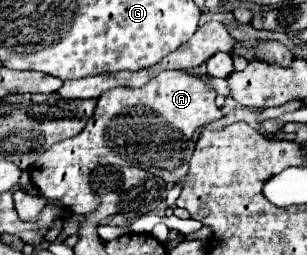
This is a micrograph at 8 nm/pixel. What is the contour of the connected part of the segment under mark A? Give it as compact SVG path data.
M182 70L160 72L140 88L110 88L98 98L94 116L78 136L54 144L36 160L30 168L32 184L50 204L86 214L100 204L88 186L88 174L98 164L140 166L164 182L178 182L188 172L194 130L222 118L214 98L216 92L210 86Z

